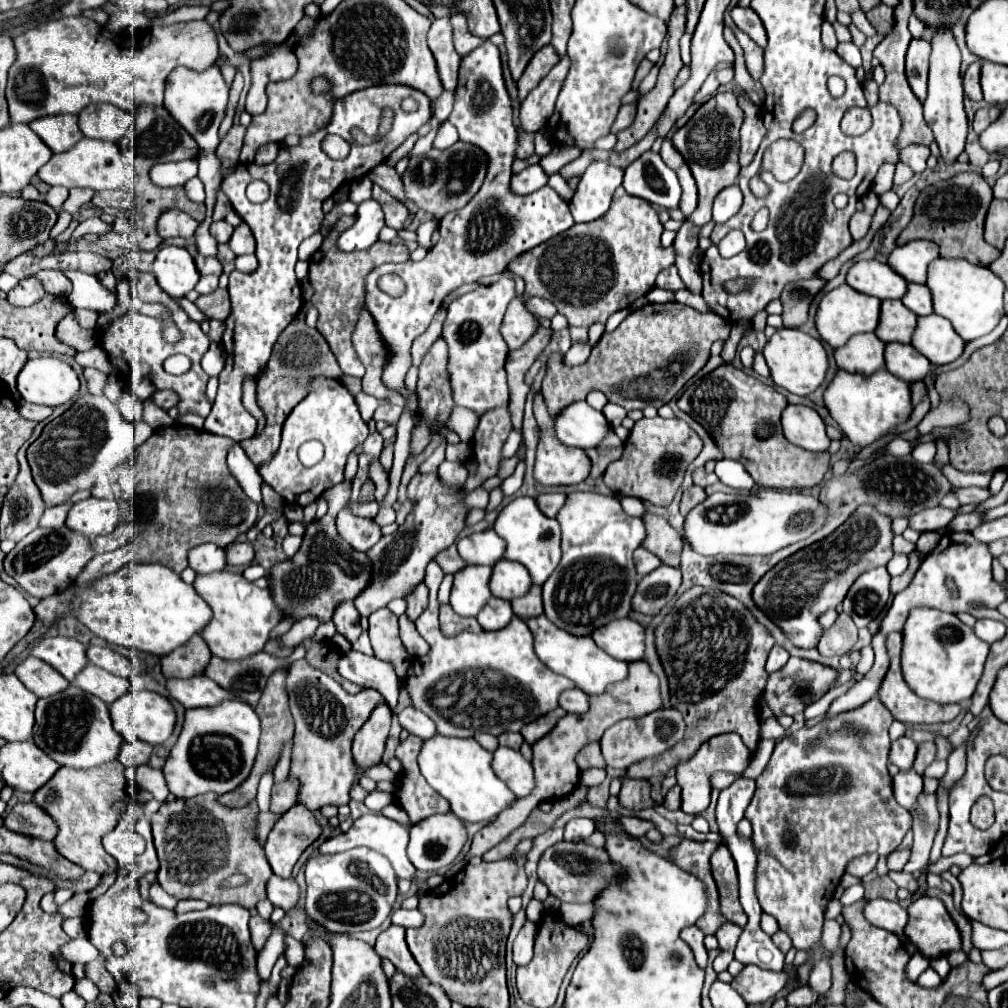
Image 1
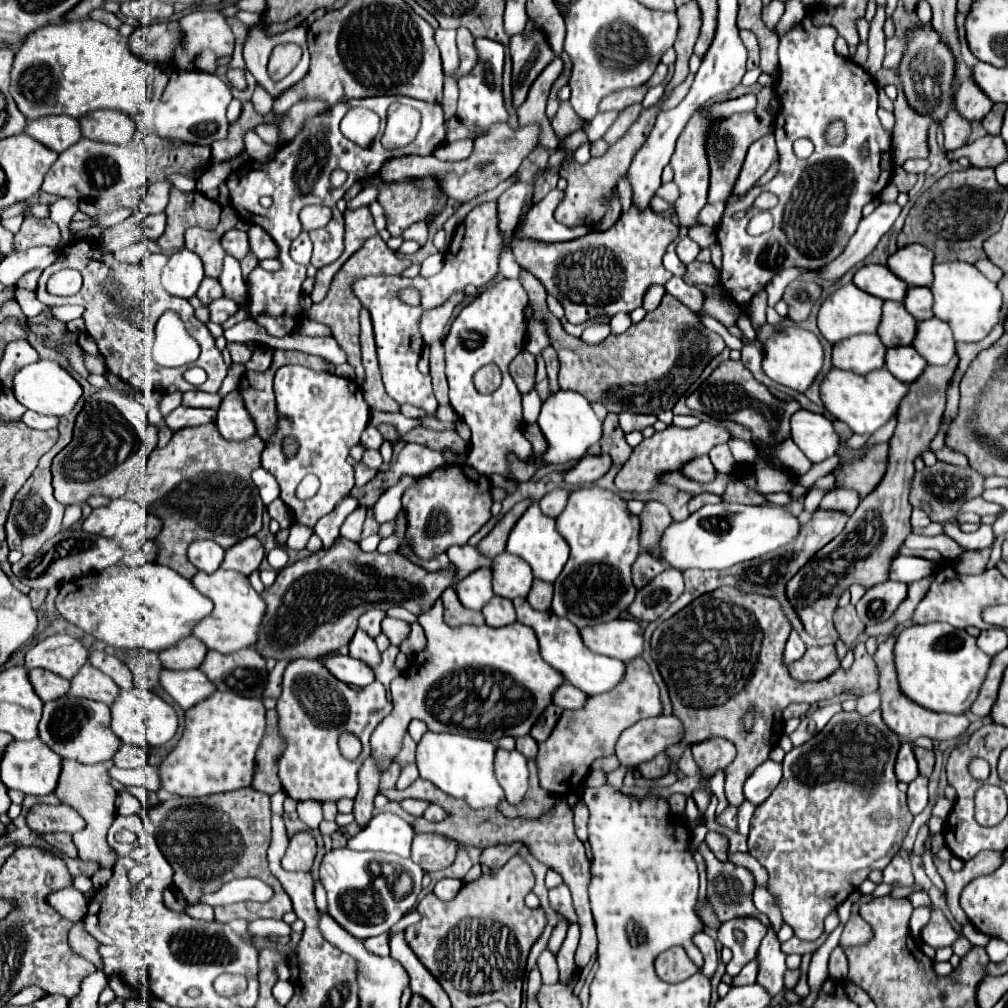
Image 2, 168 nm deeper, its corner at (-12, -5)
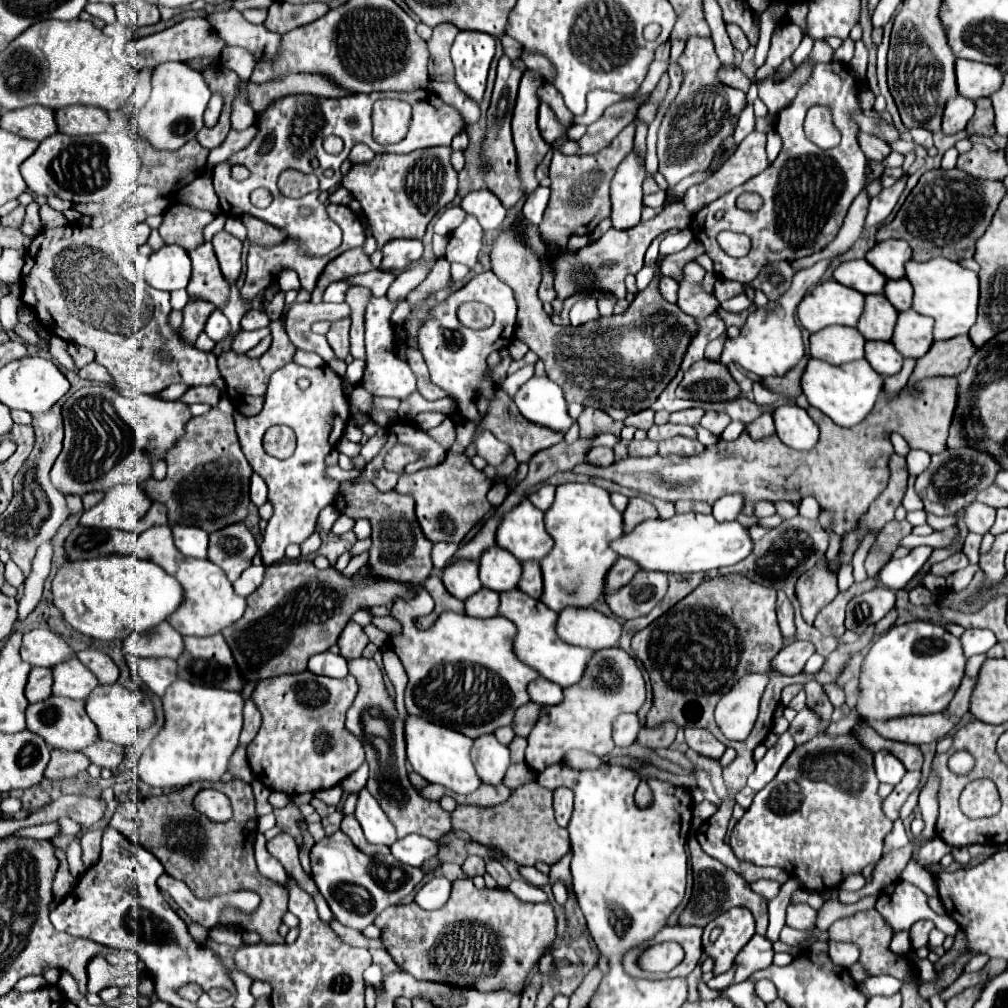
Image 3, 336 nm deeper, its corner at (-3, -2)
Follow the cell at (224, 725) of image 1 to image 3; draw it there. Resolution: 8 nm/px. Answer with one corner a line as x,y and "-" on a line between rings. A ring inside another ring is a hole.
177,680
163,696
163,710
165,726
139,760
141,780
161,790
185,788
191,784
219,784
239,746
243,728
241,694

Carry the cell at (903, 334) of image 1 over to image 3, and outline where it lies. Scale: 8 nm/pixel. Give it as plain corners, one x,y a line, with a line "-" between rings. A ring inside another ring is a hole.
883,294
865,296
865,312
859,318
857,330
867,340
891,340
899,312

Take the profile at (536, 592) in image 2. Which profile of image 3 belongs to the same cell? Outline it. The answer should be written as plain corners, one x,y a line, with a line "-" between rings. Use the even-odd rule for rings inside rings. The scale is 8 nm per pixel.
525,562
523,564
523,576
519,580
519,588
529,594
531,598
539,598
543,590
543,578
541,578
541,566
537,562

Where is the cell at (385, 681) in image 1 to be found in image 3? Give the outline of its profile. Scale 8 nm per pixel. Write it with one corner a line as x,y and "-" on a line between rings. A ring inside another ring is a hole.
331,652
315,654
309,660
309,670
313,674
323,674
323,676
329,676
329,678
345,678
349,674
347,660
339,654
331,654

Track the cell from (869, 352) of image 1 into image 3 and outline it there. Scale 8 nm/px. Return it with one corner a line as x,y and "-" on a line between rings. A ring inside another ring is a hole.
831,326
811,334
811,356
833,366
865,358
865,338
857,328

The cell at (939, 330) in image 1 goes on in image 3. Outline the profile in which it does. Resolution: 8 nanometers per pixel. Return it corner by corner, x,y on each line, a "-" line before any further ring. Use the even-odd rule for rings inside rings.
915,310
899,312
891,342
905,358
923,358
933,344
933,320

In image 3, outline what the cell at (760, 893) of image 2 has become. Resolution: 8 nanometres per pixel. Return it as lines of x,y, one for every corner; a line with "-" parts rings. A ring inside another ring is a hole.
755,934
735,958
737,968
735,968
733,984
747,980
753,972
767,968
771,962
773,962
773,944
765,936

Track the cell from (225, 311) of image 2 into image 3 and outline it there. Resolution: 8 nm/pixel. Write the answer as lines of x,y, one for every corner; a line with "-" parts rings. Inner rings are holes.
213,310
213,314
207,318
205,332
215,342
221,342
229,334
229,320
227,320
227,316
221,310

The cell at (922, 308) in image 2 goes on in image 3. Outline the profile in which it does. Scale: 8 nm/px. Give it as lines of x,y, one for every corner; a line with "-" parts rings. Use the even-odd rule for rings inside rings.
907,278
903,280
887,280
885,284
885,296
889,298
889,302
899,310
909,310
911,308
911,300
913,300
913,286

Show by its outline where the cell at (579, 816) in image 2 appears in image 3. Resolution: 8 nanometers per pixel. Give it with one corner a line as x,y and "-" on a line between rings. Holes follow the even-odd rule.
557,788
553,794
555,794
555,818
563,828
567,828
573,812
573,792
569,788

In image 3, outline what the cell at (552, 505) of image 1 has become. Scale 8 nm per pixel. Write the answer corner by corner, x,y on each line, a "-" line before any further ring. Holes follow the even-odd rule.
543,484
541,488
537,488
535,492
529,494
529,500
533,506
537,506
539,510
549,510
551,504
553,504
553,498
555,498
555,486
551,484

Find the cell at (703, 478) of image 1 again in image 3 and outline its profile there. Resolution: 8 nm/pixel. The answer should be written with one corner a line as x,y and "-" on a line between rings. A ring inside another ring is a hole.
675,436
669,440
663,440
659,444
661,456
697,456
705,450
705,446
697,440
689,440
685,436

